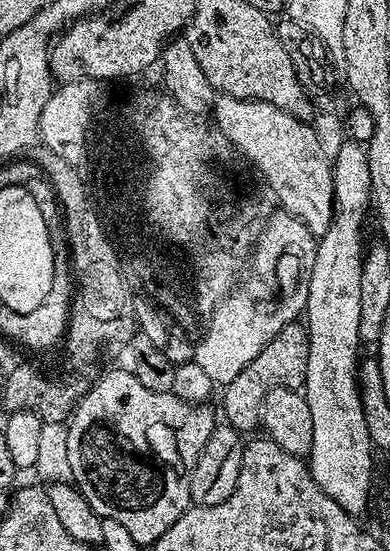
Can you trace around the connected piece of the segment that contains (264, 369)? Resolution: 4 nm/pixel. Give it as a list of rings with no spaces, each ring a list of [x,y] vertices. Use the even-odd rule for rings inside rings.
[[[294,322],[283,326],[259,356],[252,360],[231,383],[224,385],[221,396],[221,408],[225,411],[228,427],[236,428],[242,434],[248,434],[254,427],[258,427],[261,418],[263,398],[273,388],[300,389],[305,382],[307,374],[307,354],[309,353],[309,330],[304,323]]]

